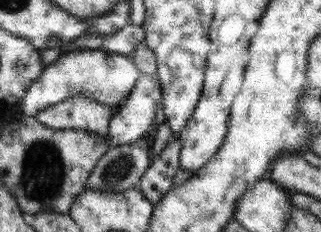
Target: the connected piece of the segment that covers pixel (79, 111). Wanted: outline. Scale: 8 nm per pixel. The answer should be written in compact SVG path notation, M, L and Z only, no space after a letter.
M70 96L36 112L35 118L46 127L76 129L96 133L100 139L109 135L112 108L88 96Z

